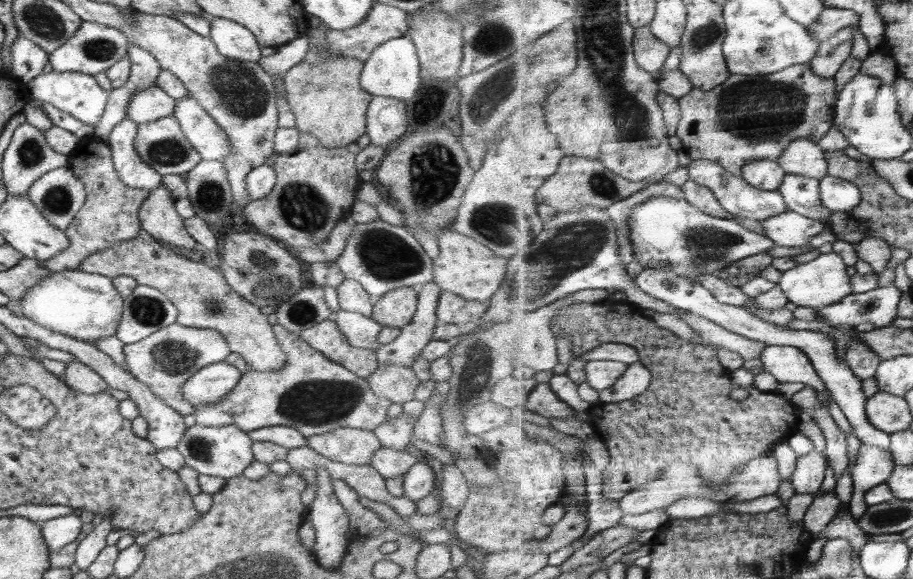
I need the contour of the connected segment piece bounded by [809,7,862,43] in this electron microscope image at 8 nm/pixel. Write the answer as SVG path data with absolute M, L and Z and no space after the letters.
M827 8L820 16L820 22L810 26L810 33L816 35L822 43L836 36L840 30L854 25L858 26L862 22L860 13L851 9Z

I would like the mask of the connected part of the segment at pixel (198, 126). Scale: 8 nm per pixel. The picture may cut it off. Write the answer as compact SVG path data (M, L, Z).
M185 96L176 100L173 112L174 118L180 123L184 138L188 140L192 149L201 156L201 160L217 160L224 164L225 158L230 154L230 144L226 132L222 127L198 104L192 96Z

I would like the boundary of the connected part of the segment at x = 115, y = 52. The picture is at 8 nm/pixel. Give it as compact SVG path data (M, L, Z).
M81 21L81 26L72 38L49 54L48 61L56 72L74 72L88 74L92 77L110 69L118 60L127 56L130 46L126 36L112 26L104 26L94 22Z

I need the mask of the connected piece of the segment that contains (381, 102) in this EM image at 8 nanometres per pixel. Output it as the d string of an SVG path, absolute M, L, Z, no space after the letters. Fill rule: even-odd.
M373 96L367 108L365 134L376 147L390 150L407 133L406 105L402 100Z

